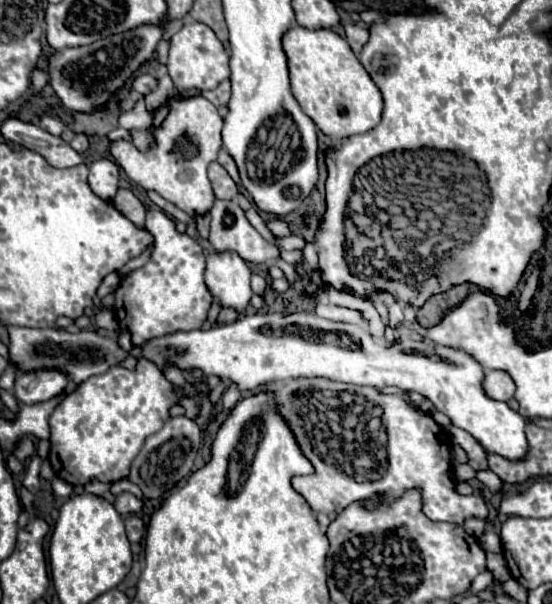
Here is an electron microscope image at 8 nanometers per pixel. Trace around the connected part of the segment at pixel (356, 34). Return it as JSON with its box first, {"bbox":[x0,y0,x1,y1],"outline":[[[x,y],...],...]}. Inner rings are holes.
{"bbox":[345,25,367,55],"outline":[[[345,25],[345,33],[347,33],[347,41],[351,45],[351,49],[359,55],[363,45],[367,43],[367,27],[361,27],[361,25]]]}

